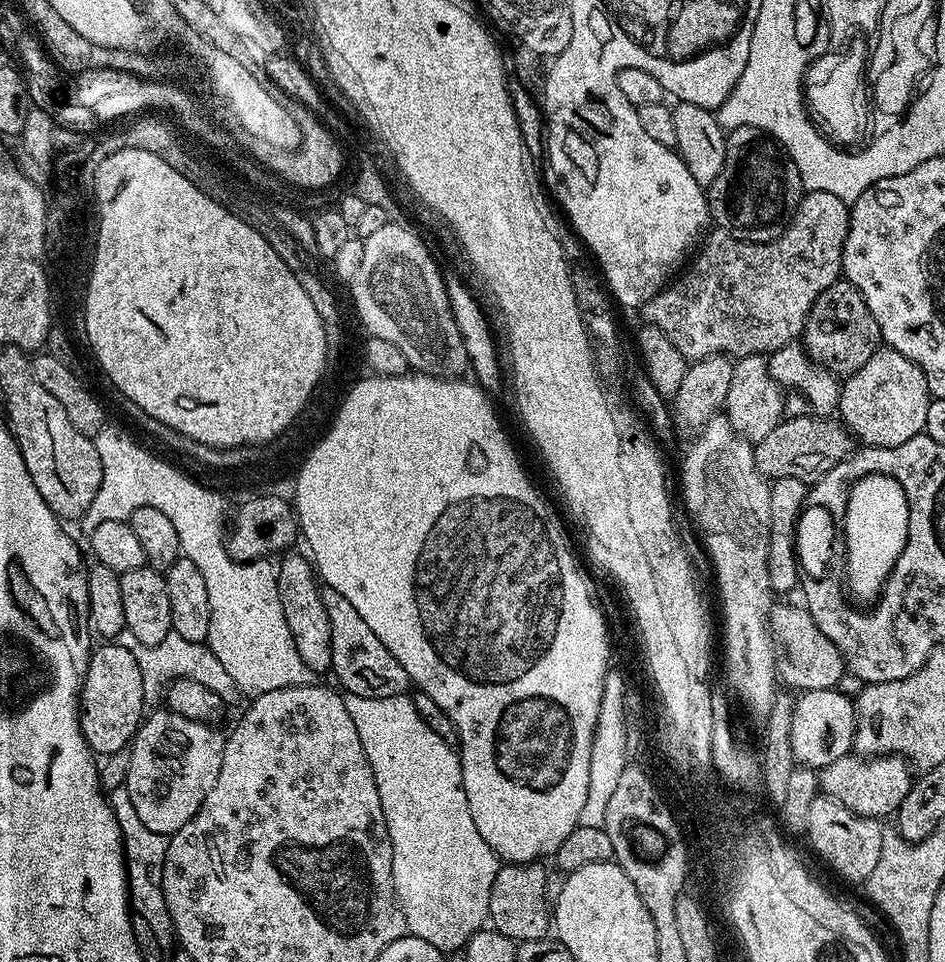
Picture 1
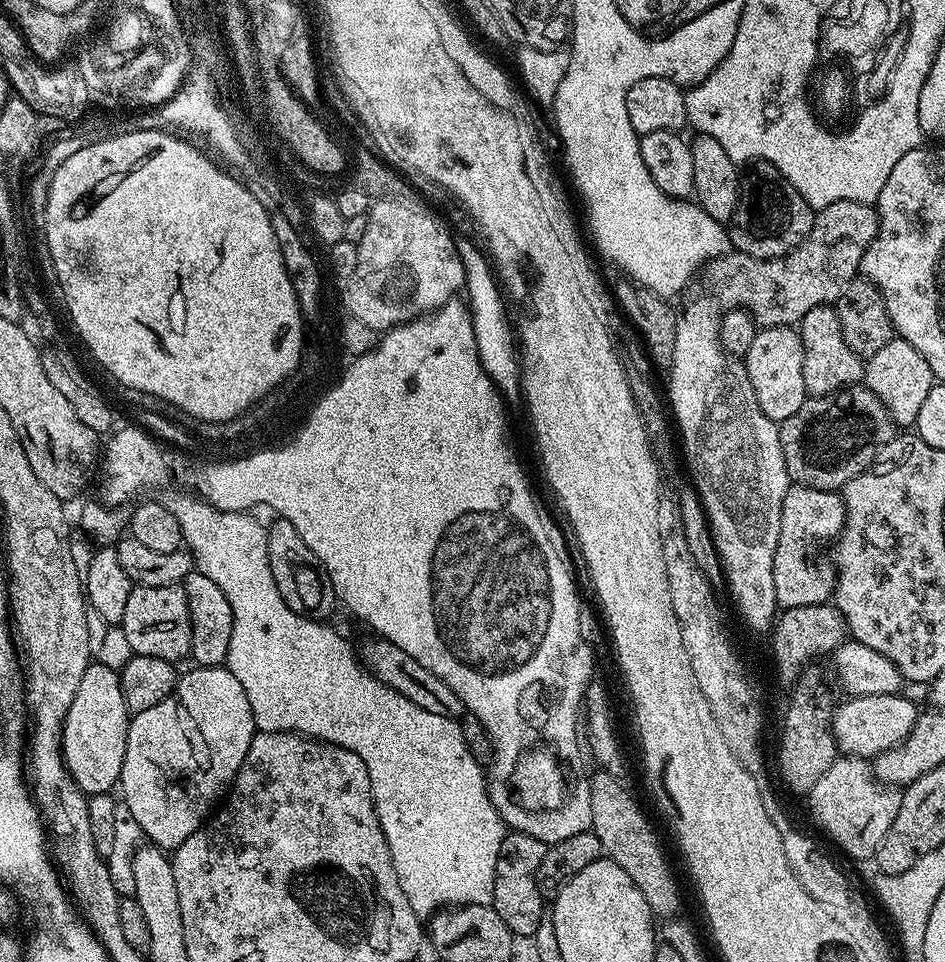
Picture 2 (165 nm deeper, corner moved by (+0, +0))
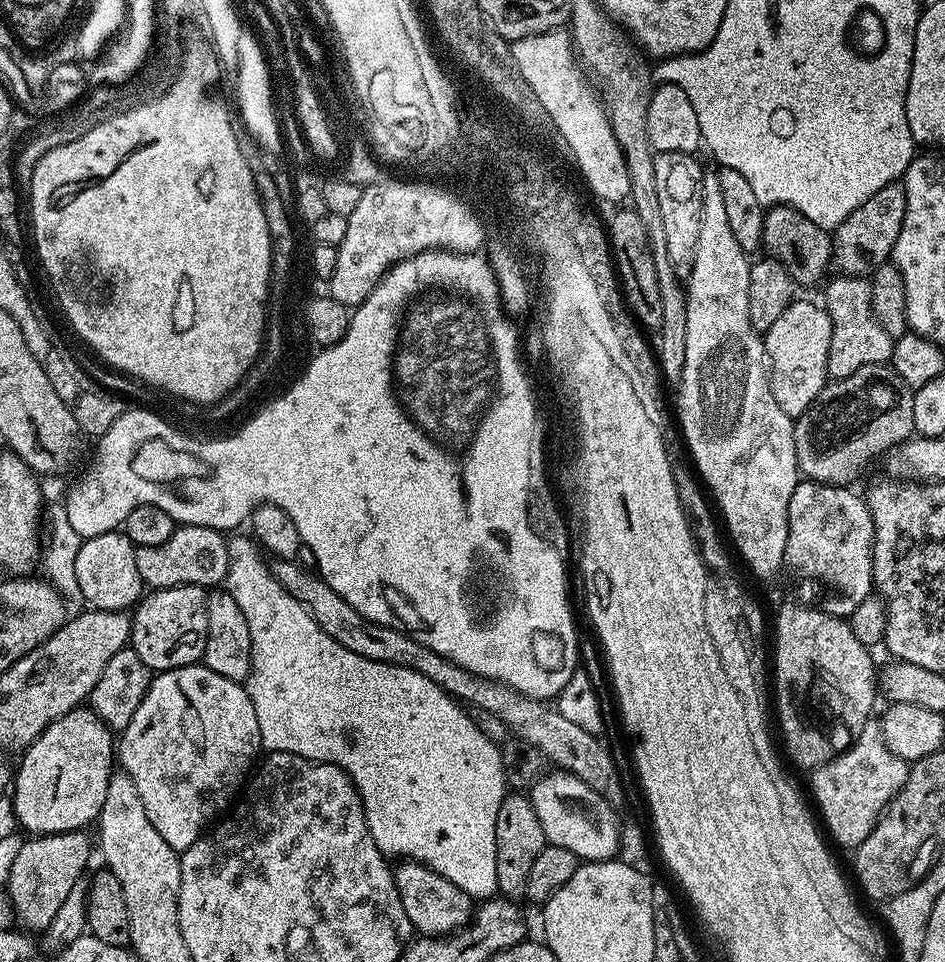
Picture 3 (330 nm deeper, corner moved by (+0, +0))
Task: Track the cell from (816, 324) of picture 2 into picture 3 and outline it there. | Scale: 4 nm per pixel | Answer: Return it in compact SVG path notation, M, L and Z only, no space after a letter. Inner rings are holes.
M836 274L827 284L828 289L824 292L822 304L827 308L828 316L832 320L832 338L828 355L829 377L833 381L838 381L854 374L854 370L862 370L862 366L888 364L892 358L894 338L880 325L874 314L871 283L863 276Z

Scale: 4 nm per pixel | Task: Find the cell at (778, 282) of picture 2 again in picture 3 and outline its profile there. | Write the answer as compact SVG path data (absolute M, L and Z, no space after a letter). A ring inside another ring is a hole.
M903 183L888 184L874 198L862 202L846 222L842 222L834 230L832 241L832 262L837 273L845 276L863 276L889 263L894 250L894 242L898 242L898 234L902 230L902 220L906 218L906 194Z

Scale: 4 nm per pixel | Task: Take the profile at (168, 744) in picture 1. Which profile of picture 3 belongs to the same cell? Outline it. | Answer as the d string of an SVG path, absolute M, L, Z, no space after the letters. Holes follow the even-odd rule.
M203 663L175 668L169 672L156 672L152 677L152 685L146 690L146 698L142 698L142 706L134 710L134 718L130 718L130 726L126 726L118 736L119 767L134 782L134 790L138 790L138 798L142 798L142 806L146 806L146 818L154 822L154 830L158 830L158 834L162 834L162 839L178 854L183 854L194 841L200 839L209 825L237 799L242 785L249 779L261 752L258 717L254 714L254 702L250 702L247 687L230 678L222 678L222 674L214 674L214 670L204 667Z

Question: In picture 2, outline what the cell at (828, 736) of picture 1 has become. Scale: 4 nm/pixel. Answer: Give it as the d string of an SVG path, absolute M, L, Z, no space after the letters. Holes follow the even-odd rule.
M874 694L873 696L853 696L845 699L837 707L832 717L832 733L837 749L841 753L861 758L875 758L886 750L898 746L912 733L912 727L918 715L915 708L904 694Z

